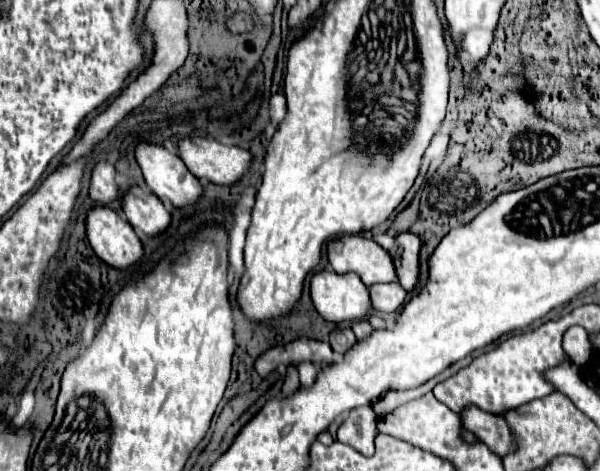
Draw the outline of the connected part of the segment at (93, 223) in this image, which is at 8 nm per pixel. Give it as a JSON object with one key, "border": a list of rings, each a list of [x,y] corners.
{"border":[[[93,207],[87,213],[85,227],[95,255],[111,267],[125,269],[143,255],[141,241],[133,227],[111,207]]]}

